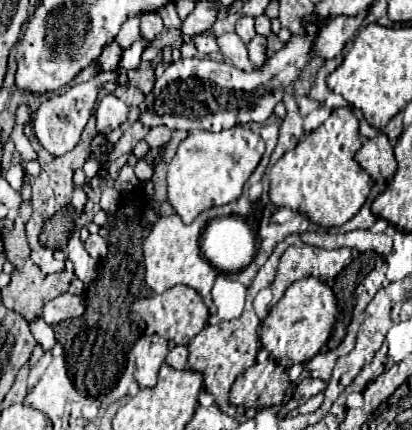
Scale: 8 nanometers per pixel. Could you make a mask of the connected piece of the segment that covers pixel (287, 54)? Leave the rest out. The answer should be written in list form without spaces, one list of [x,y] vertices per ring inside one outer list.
[[[316,20],[308,22],[304,26],[304,34],[294,34],[274,56],[266,58],[264,64],[260,68],[254,68],[252,72],[244,72],[240,68],[236,68],[234,64],[228,62],[216,62],[216,60],[200,60],[200,58],[182,58],[178,62],[172,62],[164,74],[156,80],[152,92],[144,98],[144,102],[140,104],[140,124],[144,128],[152,128],[152,126],[168,126],[170,130],[210,130],[210,132],[220,132],[226,128],[232,128],[236,124],[248,124],[248,122],[264,122],[272,116],[274,106],[282,100],[284,90],[294,84],[294,80],[302,74],[302,70],[306,68],[306,64],[310,62],[310,54],[312,54],[312,46],[316,42],[318,32],[322,30],[320,24],[316,24]]]

